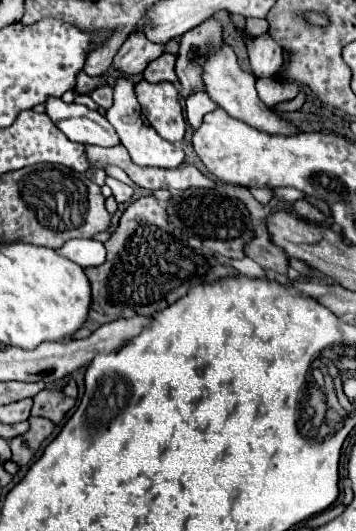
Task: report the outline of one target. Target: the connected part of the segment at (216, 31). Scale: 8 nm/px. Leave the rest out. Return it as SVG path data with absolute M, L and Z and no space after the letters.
M207 19L183 35L175 65L183 99L195 91L205 91L201 77L203 59L207 59L207 51L211 51L211 47L219 47L219 43L223 43L221 25L215 19Z

